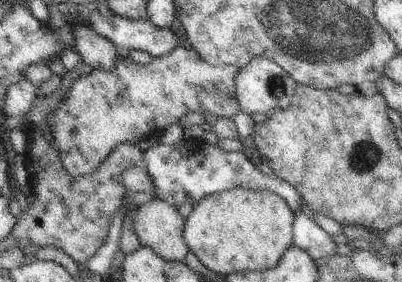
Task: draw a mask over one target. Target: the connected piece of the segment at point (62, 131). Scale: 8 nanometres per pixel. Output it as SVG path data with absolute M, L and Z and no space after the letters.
M181 43L170 53L156 57L146 65L138 65L127 55L121 54L116 59L116 67L110 71L102 69L92 70L88 74L80 73L73 82L73 87L63 97L64 103L48 117L50 135L57 149L59 163L63 164L70 177L82 177L94 173L106 161L106 157L110 157L118 149L118 145L132 143L139 146L144 138L159 139L164 130L179 122L190 111L202 115L211 113L218 118L236 117L241 111L235 87L235 77L239 71L233 65L212 65L204 61L194 48Z

